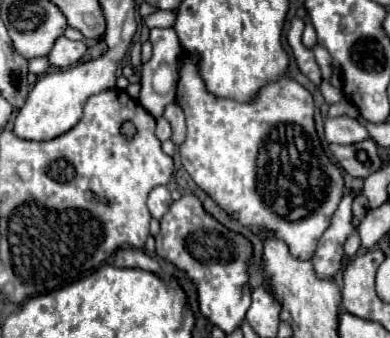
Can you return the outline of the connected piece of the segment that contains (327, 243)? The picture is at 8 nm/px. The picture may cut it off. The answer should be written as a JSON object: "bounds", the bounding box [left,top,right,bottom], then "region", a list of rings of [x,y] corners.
{"bounds":[311,198,357,278],"region":[[[343,198],[331,218],[329,228],[319,238],[317,250],[311,258],[315,274],[319,278],[335,278],[335,274],[341,270],[343,244],[353,232],[357,232],[357,226],[353,226],[351,198]]]}

